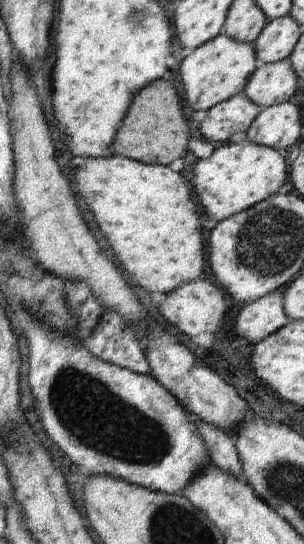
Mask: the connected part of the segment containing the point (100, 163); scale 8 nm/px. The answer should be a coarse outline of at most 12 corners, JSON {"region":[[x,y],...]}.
{"region":[[114,154],[73,190],[129,282],[167,295],[208,262],[191,187]]}

